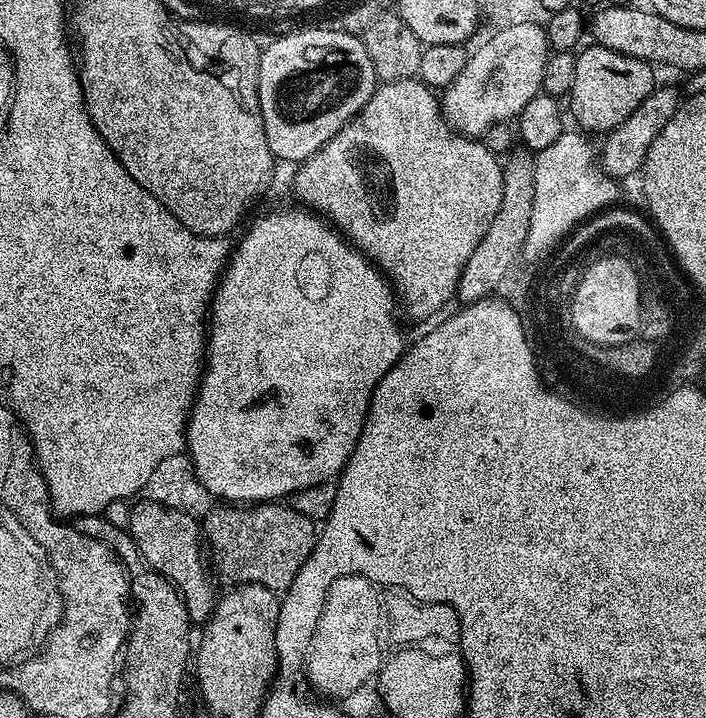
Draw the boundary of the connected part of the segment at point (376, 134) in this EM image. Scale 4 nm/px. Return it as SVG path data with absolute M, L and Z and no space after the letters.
M419 79L399 80L389 84L381 83L370 102L350 121L322 150L318 150L308 160L299 161L296 177L292 180L292 188L303 207L327 218L339 230L341 236L363 252L390 281L397 297L403 301L402 308L416 320L424 320L435 314L439 308L453 303L456 287L460 281L466 262L470 262L470 254L478 250L478 246L486 238L486 230L490 230L490 222L494 222L494 214L498 214L498 206L502 206L502 174L504 169L497 153L491 152L483 142L471 136L461 136L455 132L444 118L441 101L433 89L420 83Z

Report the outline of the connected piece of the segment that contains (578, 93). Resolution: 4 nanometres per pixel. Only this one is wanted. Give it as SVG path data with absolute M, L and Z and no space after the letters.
M591 47L576 56L574 86L570 93L570 116L581 124L577 125L585 133L607 134L626 122L626 118L630 118L630 114L634 114L634 110L638 110L638 106L642 106L642 102L651 94L654 87L654 68L644 60L618 54L609 48Z

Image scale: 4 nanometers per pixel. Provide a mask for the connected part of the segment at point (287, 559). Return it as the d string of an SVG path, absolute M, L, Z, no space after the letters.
M256 502L251 506L216 506L205 520L202 520L202 540L210 557L211 567L216 567L215 575L229 580L229 585L261 584L274 593L283 594L288 591L290 582L294 582L294 574L302 570L302 562L310 558L316 545L318 535L317 521L306 518L306 514L298 514L295 506L284 502Z

